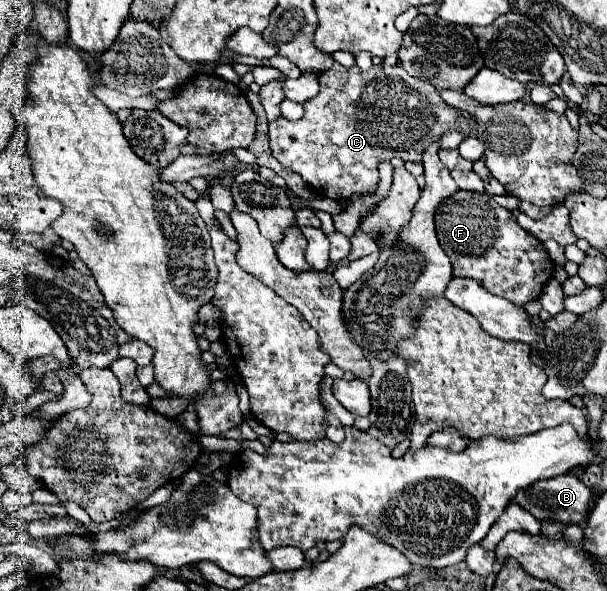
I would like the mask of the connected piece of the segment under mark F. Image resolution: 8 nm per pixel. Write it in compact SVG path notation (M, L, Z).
M458 191L444 199L436 211L436 233L452 261L454 277L474 279L490 293L518 307L536 301L554 273L554 263L542 241L526 233L512 219L512 213L502 209L488 193Z

